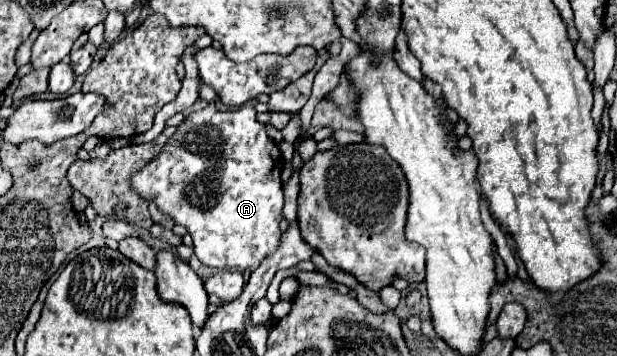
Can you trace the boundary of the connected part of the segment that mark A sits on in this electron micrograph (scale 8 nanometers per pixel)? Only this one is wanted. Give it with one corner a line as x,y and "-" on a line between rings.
210,103
202,111
194,111
182,121
176,133
168,139
162,153
150,161
144,169
134,173
134,189
156,203
156,207
170,215
174,223
184,225
194,239
194,251
202,265
216,269
236,269
254,271
262,257
268,257
278,249
280,219
282,219
282,181
280,173
284,167
282,153
278,145
266,135
262,123
256,121
256,109
240,107
238,111
218,111

